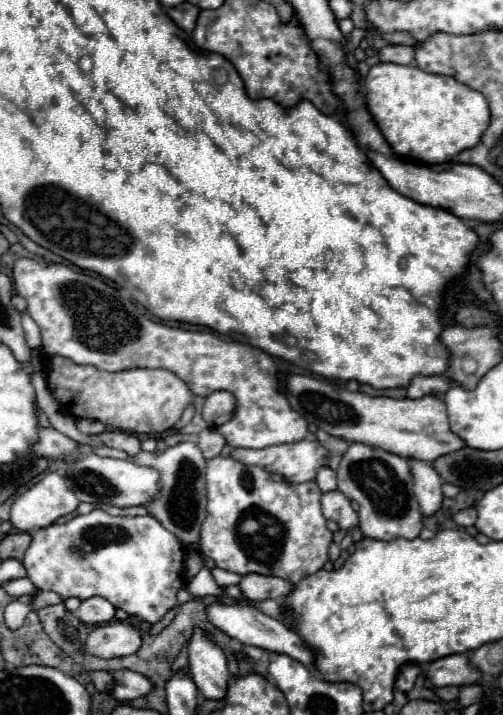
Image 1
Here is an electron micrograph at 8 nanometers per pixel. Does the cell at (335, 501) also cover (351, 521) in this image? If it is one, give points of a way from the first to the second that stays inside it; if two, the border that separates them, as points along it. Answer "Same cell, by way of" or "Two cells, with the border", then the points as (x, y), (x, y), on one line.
Same cell, by way of (346, 505)

